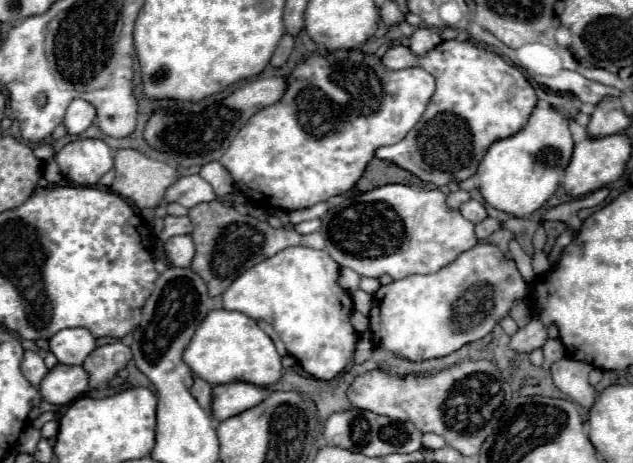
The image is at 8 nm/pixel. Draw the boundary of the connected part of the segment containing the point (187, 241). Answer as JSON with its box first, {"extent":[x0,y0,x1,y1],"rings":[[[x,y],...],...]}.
{"extent":[165,236,195,266],"rings":[[[173,236],[165,244],[165,252],[173,266],[189,266],[195,256],[195,244],[191,236]]]}

